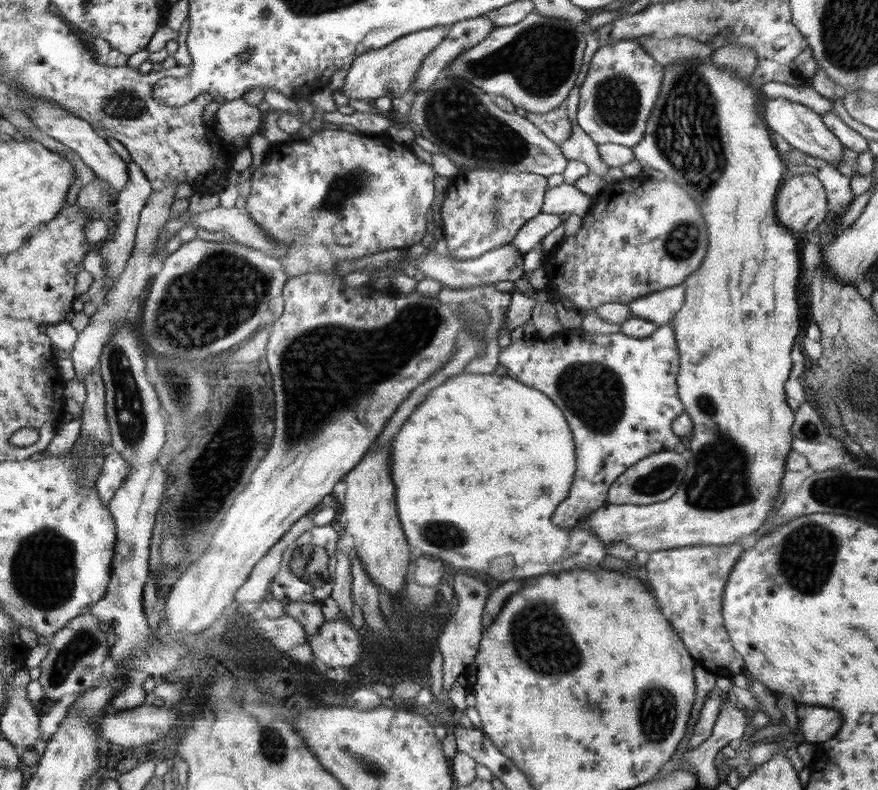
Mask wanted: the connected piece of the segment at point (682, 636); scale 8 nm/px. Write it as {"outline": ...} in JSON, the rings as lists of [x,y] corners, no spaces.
{"outline":[[[735,543],[726,546],[696,545],[676,549],[662,550],[649,554],[646,569],[648,581],[655,594],[660,612],[669,620],[672,628],[678,633],[679,639],[685,644],[690,656],[698,666],[718,677],[732,678],[745,672],[743,658],[736,652],[730,640],[722,613],[722,598],[725,584],[732,573],[732,567],[738,563],[743,546]]]}

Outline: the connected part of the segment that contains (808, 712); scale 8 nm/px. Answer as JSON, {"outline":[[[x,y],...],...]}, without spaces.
{"outline":[[[796,704],[798,728],[804,735],[806,743],[819,744],[829,741],[842,726],[843,720],[839,712],[831,708]]]}

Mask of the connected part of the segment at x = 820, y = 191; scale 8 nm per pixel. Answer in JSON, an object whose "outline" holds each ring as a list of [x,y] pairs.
{"outline":[[[813,174],[786,177],[776,194],[776,216],[789,230],[810,233],[828,214],[823,184]]]}

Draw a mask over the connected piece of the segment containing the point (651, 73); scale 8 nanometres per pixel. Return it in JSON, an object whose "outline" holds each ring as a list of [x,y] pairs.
{"outline":[[[622,39],[599,47],[580,88],[579,128],[596,144],[621,144],[628,148],[644,139],[646,121],[660,95],[663,66],[635,40]]]}

